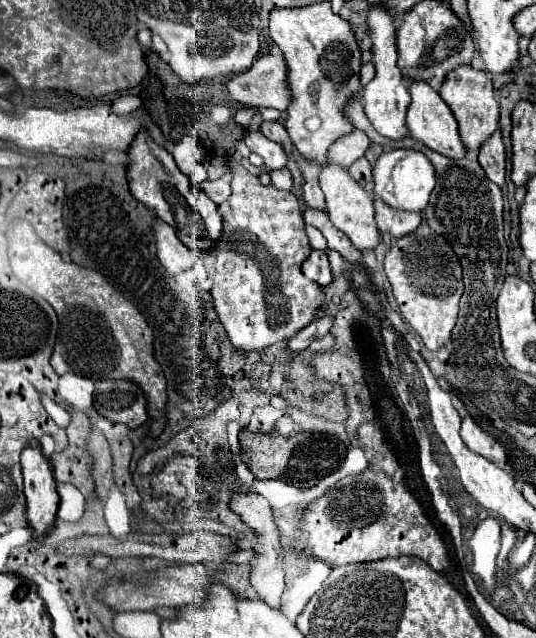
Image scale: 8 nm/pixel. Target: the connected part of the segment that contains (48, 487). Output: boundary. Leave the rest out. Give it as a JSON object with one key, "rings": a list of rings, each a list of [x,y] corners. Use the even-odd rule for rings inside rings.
{"rings":[[[26,446],[20,454],[24,472],[24,494],[26,494],[26,516],[28,524],[38,536],[42,536],[56,518],[58,492],[52,474],[50,460],[42,454],[40,446]]]}

